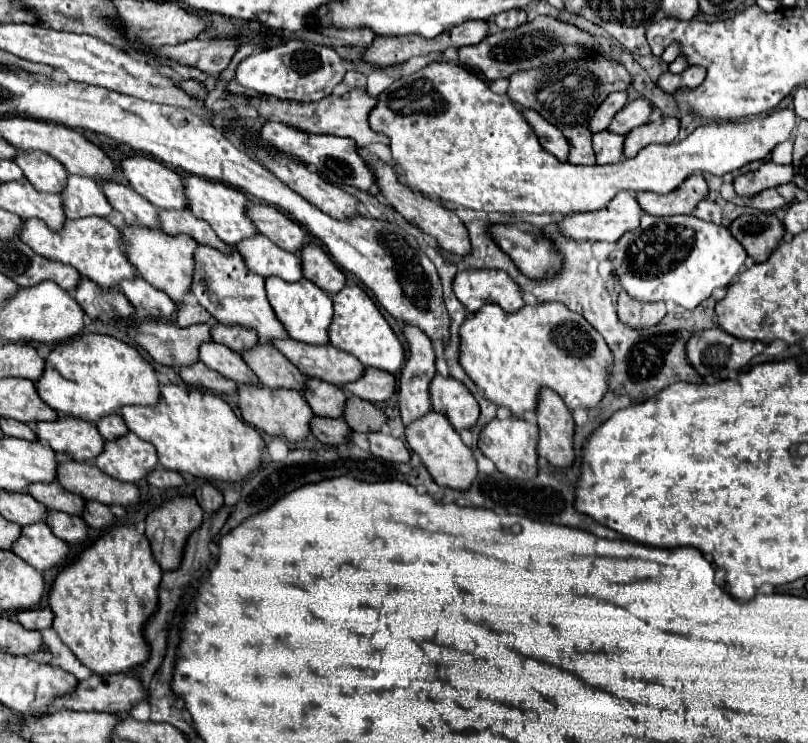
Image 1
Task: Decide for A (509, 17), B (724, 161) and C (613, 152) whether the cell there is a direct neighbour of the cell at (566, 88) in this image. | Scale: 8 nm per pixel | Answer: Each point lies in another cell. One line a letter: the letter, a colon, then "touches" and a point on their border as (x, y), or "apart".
A: apart
B: touches (580, 164)
C: touches (593, 149)

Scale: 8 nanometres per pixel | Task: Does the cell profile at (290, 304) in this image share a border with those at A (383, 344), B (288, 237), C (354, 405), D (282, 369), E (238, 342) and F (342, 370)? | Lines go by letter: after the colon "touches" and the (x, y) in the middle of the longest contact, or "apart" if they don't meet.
A: touches (331, 320)
B: apart
C: apart
D: apart
E: apart
F: touches (306, 342)

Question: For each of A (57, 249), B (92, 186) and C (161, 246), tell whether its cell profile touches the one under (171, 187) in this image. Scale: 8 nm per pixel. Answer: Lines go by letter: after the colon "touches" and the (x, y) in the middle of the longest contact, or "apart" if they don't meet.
A: apart
B: apart
C: apart

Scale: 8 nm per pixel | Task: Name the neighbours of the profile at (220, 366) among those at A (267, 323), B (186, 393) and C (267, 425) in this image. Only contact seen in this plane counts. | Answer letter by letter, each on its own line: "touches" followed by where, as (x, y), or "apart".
A: apart
B: apart
C: touches (248, 384)

